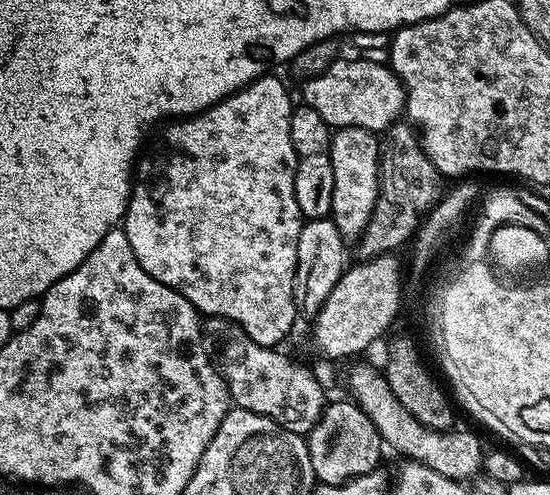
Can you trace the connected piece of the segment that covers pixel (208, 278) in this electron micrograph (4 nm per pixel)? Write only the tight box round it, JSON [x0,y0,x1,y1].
[124,74,304,348]

